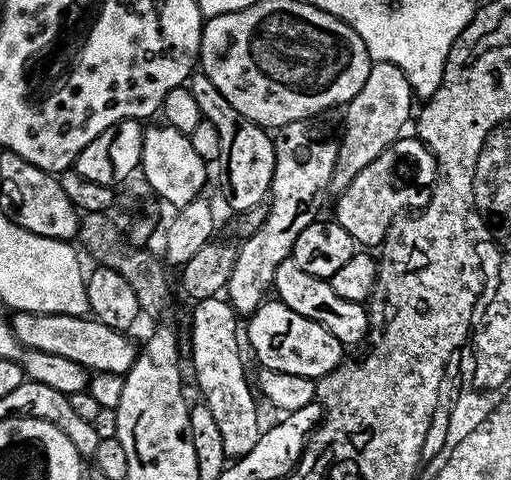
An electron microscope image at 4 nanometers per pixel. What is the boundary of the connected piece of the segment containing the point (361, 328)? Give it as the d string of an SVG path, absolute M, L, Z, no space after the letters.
M289 258L276 266L272 292L284 306L288 306L288 310L296 310L296 314L304 314L304 318L312 318L312 322L320 322L324 330L336 334L343 346L360 343L366 331L371 331L370 314L365 303L357 304L348 302L348 298L340 298L340 294L332 290L329 280L317 280L312 274L304 274L304 270Z

